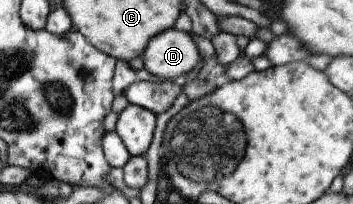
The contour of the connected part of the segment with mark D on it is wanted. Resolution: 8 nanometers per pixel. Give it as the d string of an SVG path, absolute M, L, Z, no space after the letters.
M175 28L148 40L140 57L144 69L161 80L183 81L185 75L200 63L191 35Z

